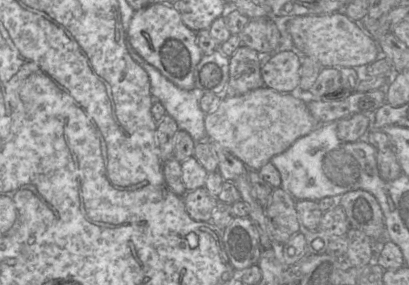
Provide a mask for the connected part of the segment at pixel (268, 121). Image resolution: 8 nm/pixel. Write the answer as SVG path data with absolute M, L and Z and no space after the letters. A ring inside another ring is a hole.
M266 86L240 96L223 97L222 94L217 110L206 114L204 124L210 142L219 143L249 170L256 171L319 125L309 112L301 92L279 93Z

